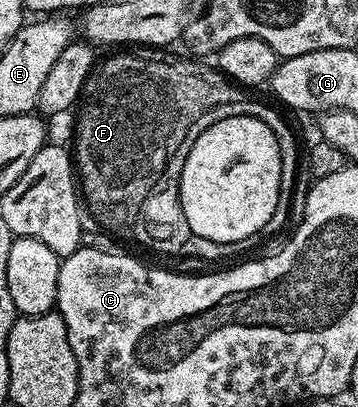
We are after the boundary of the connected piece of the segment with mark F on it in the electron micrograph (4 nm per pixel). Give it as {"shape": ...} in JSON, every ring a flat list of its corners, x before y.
{"shape":[[148,45,136,49,121,49,109,53,105,60,97,61,82,87,79,106,76,108,77,128,73,131,71,158,79,176,79,191,84,206,89,207,101,231,113,235,125,235,138,226,141,206,147,201,150,187,121,187,121,179,145,179,162,166,172,151,185,146,182,136,193,119,204,120,208,111,237,103,243,94,216,66,196,63,181,55,172,55,172,50]]}

